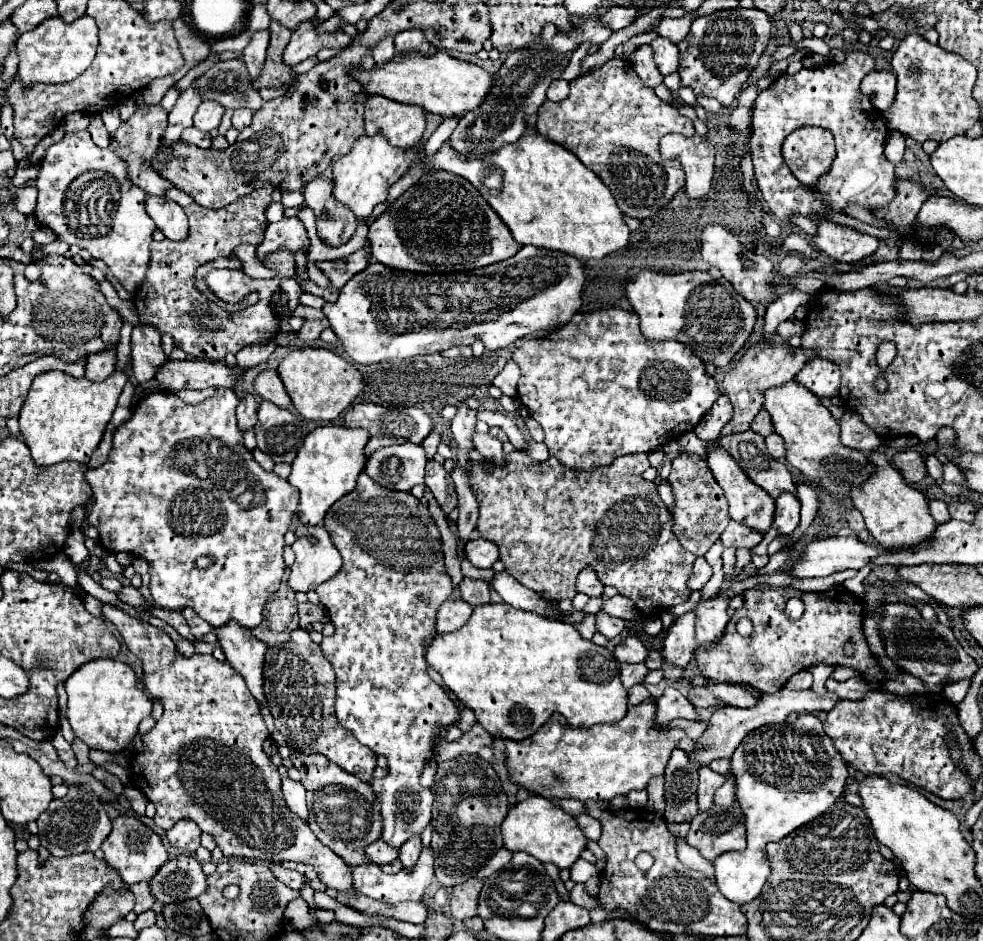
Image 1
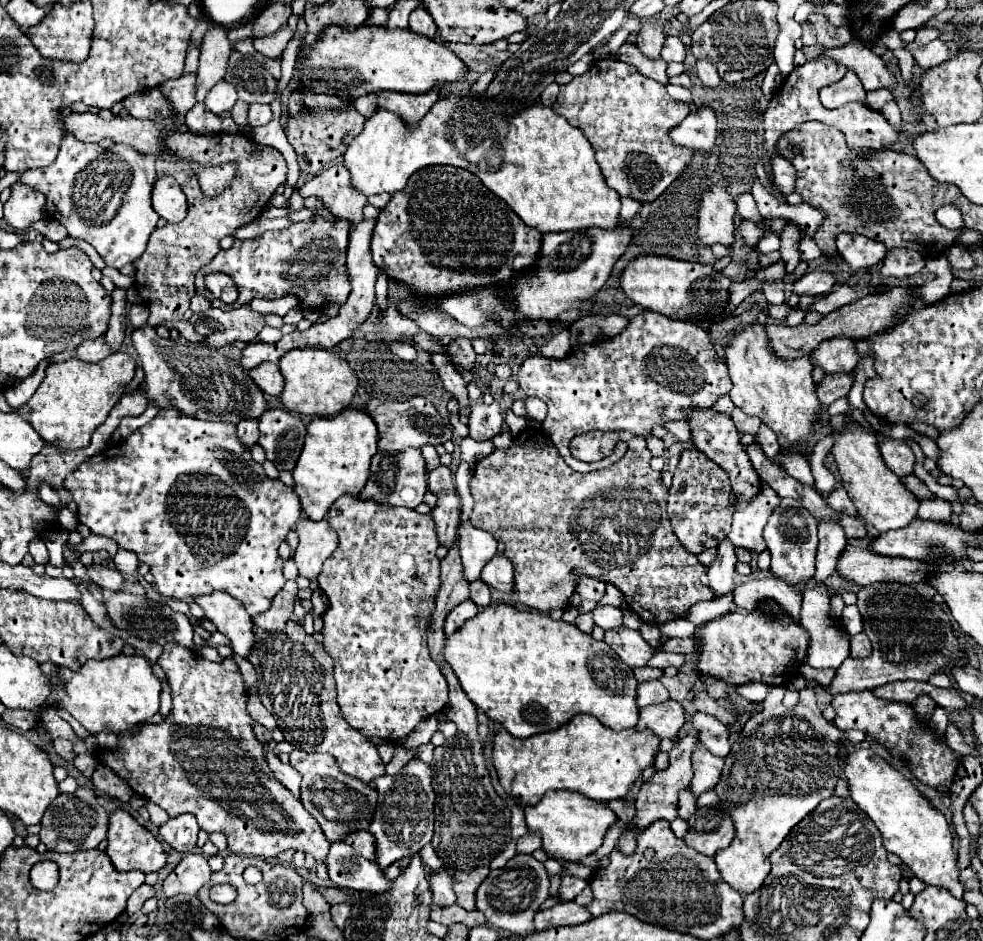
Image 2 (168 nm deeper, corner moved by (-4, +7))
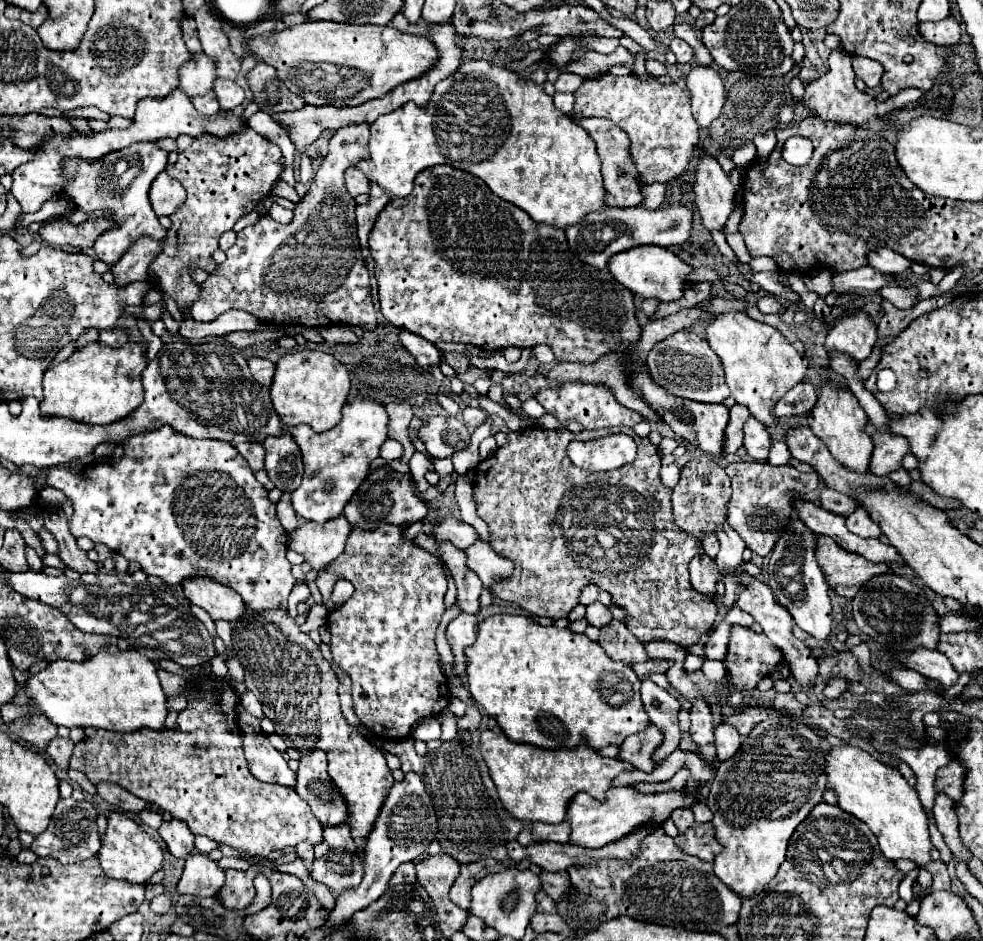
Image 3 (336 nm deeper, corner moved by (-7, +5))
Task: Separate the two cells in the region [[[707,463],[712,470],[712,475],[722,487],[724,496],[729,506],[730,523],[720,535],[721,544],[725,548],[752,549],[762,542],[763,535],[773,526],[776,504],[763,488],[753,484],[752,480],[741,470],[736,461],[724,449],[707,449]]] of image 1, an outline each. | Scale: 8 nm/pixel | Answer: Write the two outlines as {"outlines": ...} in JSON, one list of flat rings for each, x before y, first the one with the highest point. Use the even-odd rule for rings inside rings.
{"outlines":[[[707,449,706,455,712,475,714,475,718,485,722,487,722,491,724,491,731,521,744,524,747,528,752,528,762,535,766,534,770,527,773,526,773,517,775,517,776,510,775,499,771,498,763,488,753,484,748,475,741,470,736,461,724,449]],[[730,521,727,528,720,535,721,544,725,548,748,548,752,549,762,542,763,535,747,528,744,524]]]}

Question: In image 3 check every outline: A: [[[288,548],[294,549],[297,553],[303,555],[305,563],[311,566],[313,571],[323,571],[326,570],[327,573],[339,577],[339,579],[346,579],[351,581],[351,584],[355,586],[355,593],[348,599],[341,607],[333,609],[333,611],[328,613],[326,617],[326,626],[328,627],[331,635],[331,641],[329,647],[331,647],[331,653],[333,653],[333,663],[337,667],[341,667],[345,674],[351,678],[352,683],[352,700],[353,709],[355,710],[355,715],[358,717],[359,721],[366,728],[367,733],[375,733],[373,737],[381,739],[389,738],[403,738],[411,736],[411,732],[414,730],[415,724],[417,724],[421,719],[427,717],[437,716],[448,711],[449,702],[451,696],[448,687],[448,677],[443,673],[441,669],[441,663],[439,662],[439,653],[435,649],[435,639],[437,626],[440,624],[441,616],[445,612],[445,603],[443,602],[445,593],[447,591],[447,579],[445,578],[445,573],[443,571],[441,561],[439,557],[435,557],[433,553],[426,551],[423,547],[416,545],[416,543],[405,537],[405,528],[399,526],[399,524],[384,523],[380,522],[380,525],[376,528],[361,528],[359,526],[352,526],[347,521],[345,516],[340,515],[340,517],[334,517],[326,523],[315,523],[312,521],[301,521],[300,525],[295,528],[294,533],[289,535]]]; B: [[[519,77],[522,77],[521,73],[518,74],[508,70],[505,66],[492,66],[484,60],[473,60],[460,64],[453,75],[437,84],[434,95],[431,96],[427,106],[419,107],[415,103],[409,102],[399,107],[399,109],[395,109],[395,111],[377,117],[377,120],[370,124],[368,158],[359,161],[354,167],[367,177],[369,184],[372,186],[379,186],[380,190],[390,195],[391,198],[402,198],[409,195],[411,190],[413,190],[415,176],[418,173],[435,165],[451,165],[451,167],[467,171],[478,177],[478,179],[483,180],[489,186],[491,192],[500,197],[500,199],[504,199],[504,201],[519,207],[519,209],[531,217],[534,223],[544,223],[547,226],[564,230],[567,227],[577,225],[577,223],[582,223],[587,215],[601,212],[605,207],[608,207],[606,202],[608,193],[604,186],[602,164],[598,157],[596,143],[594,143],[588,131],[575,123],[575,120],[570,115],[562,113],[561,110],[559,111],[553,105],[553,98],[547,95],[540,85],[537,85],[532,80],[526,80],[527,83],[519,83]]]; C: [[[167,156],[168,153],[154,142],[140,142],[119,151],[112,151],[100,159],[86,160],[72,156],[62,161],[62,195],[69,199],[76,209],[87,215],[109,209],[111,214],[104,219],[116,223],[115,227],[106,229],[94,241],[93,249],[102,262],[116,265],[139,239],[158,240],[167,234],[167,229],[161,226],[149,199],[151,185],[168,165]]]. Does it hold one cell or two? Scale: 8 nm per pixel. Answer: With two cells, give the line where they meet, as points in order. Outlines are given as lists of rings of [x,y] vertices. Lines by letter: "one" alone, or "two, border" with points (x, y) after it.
A: two, border (352, 526), (342, 551), (325, 566), (326, 569)
B: one
C: one

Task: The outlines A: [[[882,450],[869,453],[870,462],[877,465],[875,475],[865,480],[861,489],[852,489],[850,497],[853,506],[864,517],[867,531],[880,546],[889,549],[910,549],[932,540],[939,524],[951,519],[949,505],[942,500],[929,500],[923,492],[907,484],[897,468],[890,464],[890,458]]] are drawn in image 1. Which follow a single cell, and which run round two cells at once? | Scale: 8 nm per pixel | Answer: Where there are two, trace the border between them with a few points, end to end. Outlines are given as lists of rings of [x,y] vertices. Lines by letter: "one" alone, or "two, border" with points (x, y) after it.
A: two, border (929, 500), (929, 511), (938, 525)

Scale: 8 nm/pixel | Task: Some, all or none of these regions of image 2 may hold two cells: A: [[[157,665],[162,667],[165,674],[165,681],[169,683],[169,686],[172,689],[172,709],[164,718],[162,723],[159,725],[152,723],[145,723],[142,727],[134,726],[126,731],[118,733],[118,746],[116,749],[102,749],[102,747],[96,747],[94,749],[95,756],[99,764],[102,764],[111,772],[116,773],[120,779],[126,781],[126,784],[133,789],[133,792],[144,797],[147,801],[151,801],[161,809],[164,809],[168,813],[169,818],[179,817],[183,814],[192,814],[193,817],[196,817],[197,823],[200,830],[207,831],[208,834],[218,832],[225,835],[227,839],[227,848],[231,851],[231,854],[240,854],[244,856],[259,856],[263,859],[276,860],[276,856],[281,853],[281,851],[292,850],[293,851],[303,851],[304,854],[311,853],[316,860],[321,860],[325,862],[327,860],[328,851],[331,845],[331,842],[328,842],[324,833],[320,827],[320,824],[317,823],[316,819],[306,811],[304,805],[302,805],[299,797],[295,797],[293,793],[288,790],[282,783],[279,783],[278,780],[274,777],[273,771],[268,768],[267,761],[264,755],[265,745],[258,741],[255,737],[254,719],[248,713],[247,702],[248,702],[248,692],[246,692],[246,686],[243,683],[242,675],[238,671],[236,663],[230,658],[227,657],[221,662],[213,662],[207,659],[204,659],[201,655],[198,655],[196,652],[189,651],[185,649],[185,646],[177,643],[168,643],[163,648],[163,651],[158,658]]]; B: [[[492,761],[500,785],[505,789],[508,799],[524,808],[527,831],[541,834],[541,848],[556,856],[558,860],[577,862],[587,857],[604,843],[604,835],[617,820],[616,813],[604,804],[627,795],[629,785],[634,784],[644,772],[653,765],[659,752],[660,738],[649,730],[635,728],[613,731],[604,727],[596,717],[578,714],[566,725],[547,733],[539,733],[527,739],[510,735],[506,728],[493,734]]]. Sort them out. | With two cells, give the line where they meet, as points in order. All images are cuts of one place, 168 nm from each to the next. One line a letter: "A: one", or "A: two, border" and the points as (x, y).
A: one
B: two, border (604, 802), (585, 796), (576, 790), (551, 789), (535, 804), (527, 805), (524, 808)

